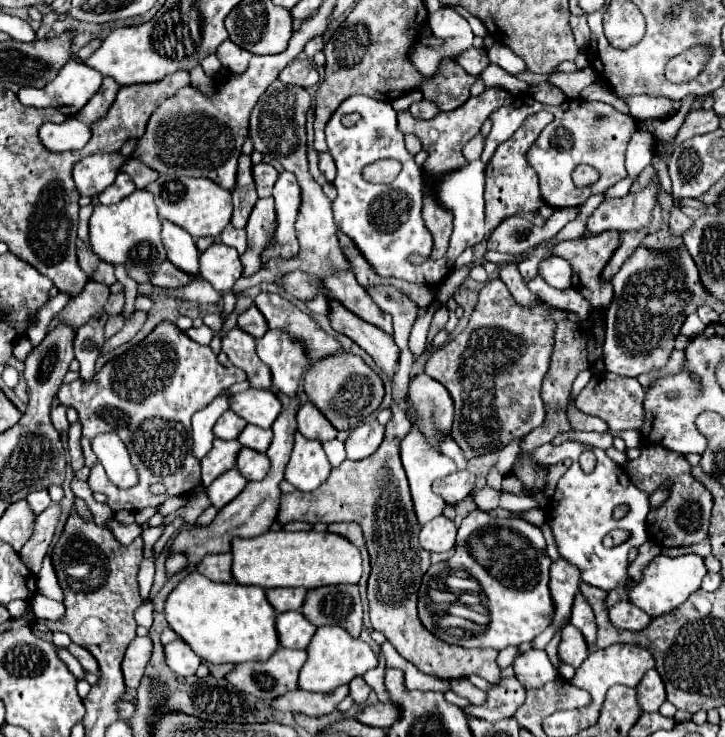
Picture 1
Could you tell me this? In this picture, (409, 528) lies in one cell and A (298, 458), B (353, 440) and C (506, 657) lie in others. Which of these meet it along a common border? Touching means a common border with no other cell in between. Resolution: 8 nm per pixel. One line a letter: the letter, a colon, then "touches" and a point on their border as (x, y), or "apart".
A: touches (319, 486)
B: touches (373, 452)
C: touches (496, 660)

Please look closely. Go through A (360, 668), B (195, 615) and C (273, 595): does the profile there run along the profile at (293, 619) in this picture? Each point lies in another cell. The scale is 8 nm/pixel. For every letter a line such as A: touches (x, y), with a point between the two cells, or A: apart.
A: touches (312, 637)
B: touches (277, 630)
C: touches (288, 611)

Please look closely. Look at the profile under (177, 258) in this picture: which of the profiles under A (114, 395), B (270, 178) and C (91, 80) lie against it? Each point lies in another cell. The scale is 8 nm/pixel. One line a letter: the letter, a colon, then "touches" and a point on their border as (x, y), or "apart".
A: apart
B: apart
C: apart

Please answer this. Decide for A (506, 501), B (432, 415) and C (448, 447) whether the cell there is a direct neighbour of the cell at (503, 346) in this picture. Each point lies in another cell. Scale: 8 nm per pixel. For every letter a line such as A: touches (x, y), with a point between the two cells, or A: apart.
A: apart
B: touches (449, 395)
C: touches (458, 445)

